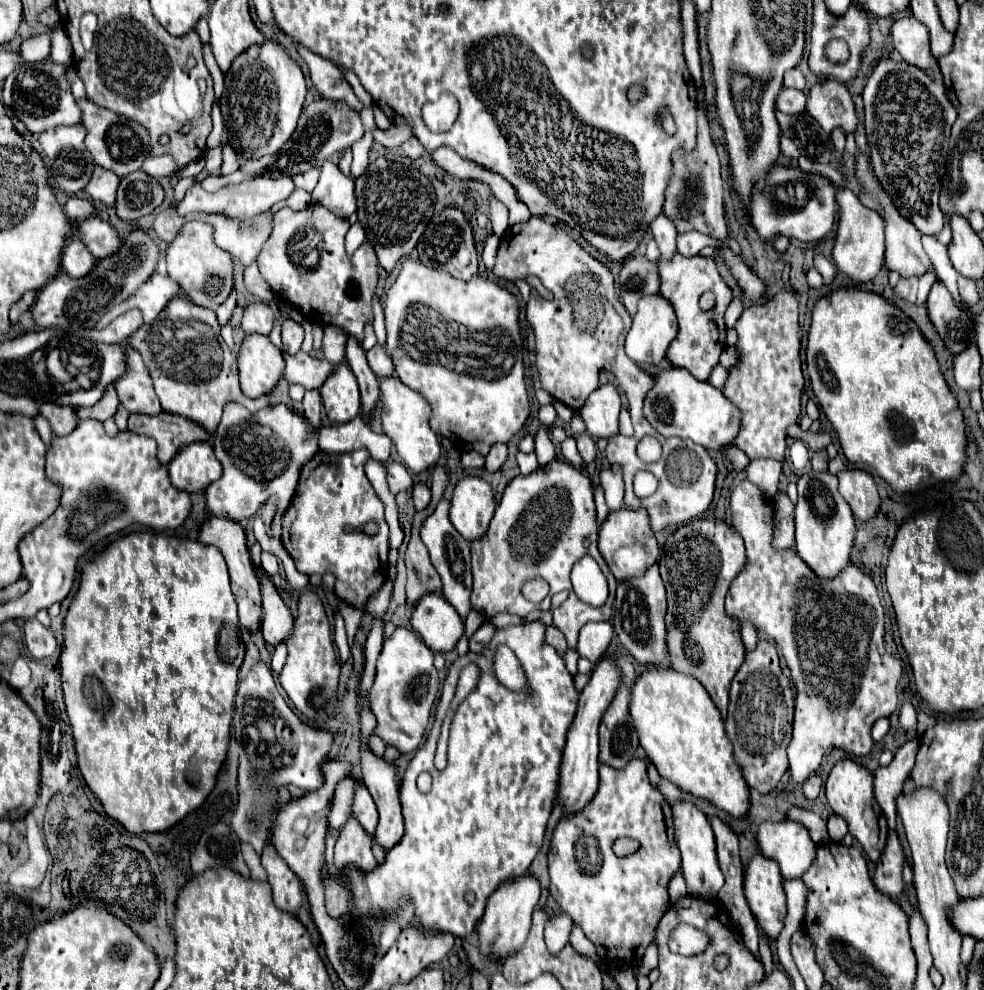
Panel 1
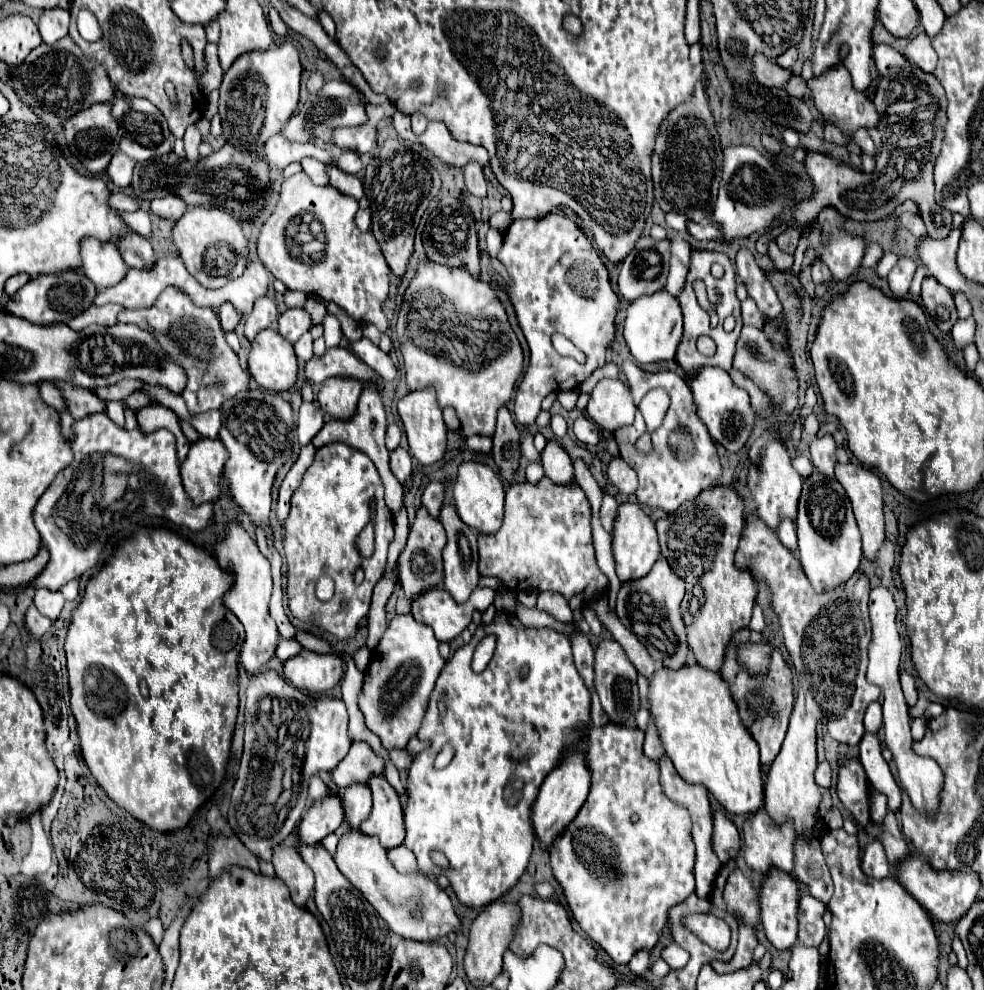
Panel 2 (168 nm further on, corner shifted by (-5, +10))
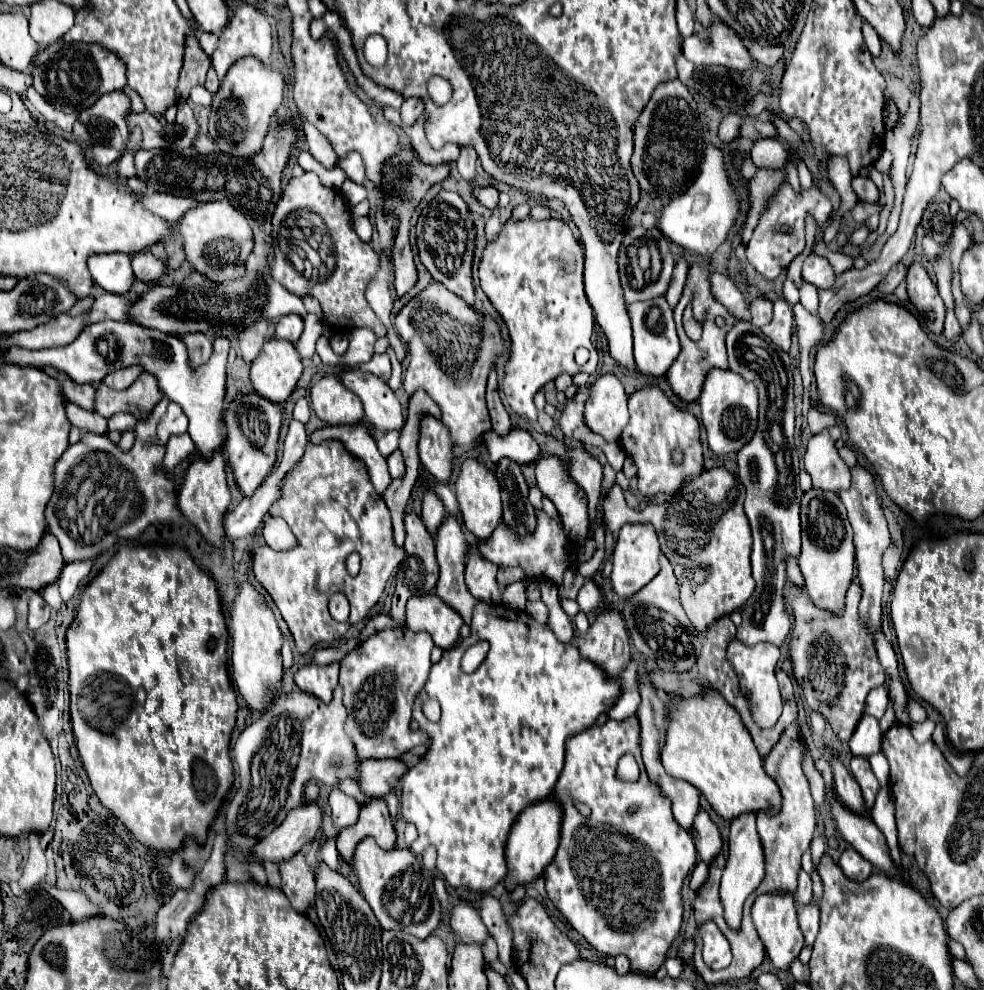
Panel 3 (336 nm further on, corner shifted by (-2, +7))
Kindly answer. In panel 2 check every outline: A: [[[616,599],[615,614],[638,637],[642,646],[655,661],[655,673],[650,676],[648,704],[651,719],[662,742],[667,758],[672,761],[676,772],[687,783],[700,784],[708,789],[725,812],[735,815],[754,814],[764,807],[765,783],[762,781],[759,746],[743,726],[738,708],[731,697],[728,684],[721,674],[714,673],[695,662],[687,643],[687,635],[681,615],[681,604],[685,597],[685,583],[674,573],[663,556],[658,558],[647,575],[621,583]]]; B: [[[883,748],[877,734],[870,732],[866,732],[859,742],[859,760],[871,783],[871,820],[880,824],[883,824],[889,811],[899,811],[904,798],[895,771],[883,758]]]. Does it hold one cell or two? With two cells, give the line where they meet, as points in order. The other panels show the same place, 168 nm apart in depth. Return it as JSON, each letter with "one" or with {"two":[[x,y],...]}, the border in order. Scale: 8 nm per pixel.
{"A":{"two":[[695,663],[686,663],[679,668],[673,669],[669,667],[656,667]]},"B":{"two":[[871,788],[878,790],[886,798],[886,806],[889,810]]}}

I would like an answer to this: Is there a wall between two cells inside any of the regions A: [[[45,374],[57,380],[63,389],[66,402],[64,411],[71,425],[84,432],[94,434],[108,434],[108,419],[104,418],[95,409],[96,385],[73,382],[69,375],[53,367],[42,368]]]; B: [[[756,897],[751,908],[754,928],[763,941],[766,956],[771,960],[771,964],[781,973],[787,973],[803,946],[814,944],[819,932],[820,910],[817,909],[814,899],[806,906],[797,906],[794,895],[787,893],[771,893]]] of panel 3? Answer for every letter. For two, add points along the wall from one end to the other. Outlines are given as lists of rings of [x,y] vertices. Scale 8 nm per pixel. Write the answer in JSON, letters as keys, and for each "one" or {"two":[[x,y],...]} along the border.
{"A":{"two":[[66,401],[70,400],[84,409],[93,410]]},"B":{"two":[[797,906],[795,910],[798,926],[806,944]]}}

